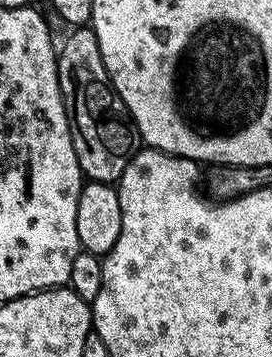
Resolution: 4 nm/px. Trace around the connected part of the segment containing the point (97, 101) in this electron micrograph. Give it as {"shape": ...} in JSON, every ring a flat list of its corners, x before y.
{"shape":[[84,25,70,33,72,35,58,48,57,58,59,84,71,126,73,149,77,153,79,167,88,180,114,184,125,173,125,165,129,165,136,151,140,150,139,131,131,120,125,101,121,101,111,84,94,29]]}

